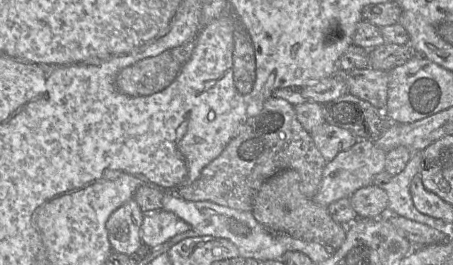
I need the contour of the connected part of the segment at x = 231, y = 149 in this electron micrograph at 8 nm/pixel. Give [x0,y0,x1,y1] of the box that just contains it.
[176,96,326,211]

